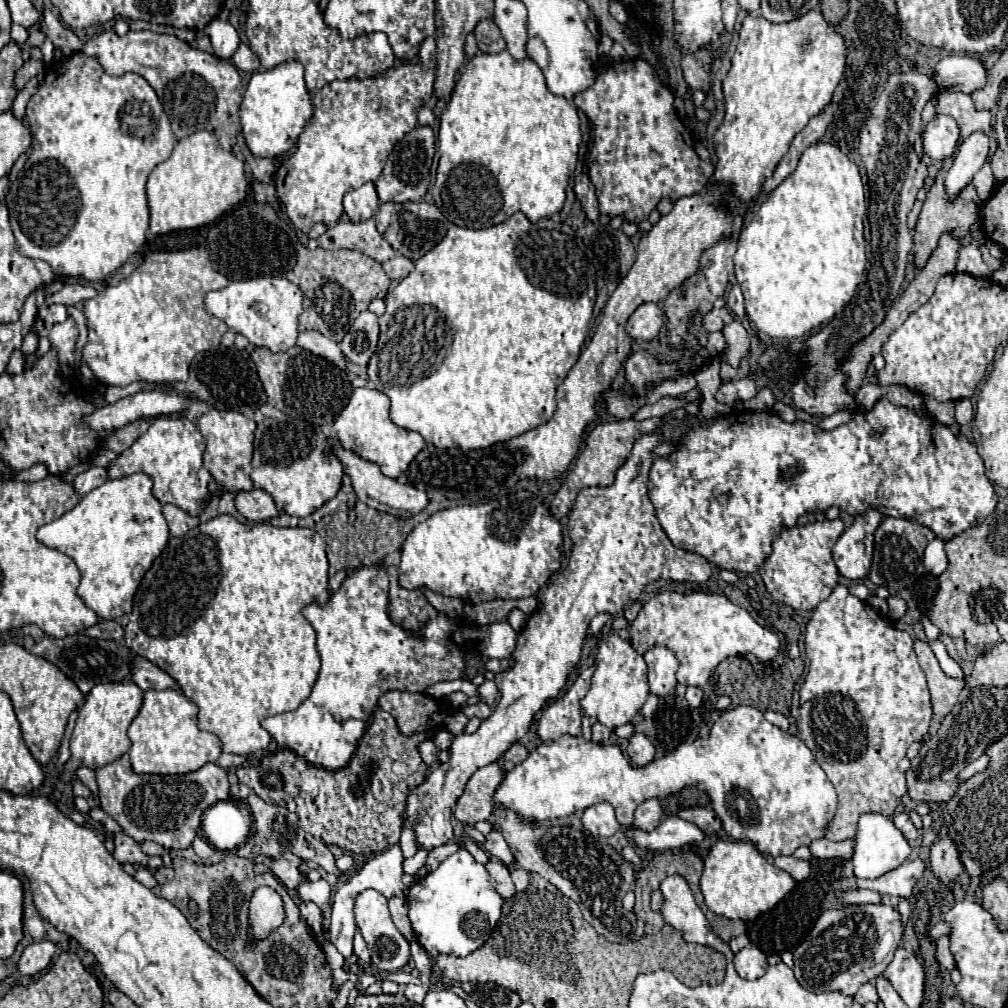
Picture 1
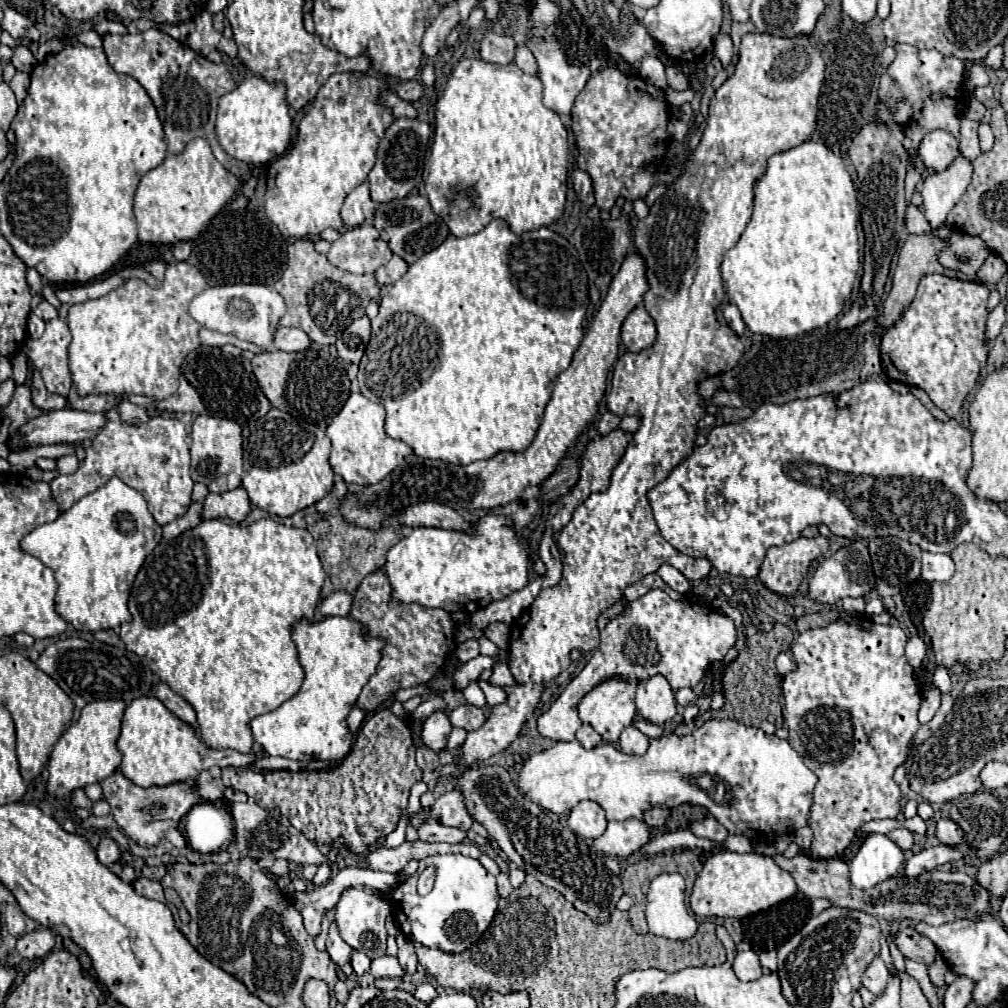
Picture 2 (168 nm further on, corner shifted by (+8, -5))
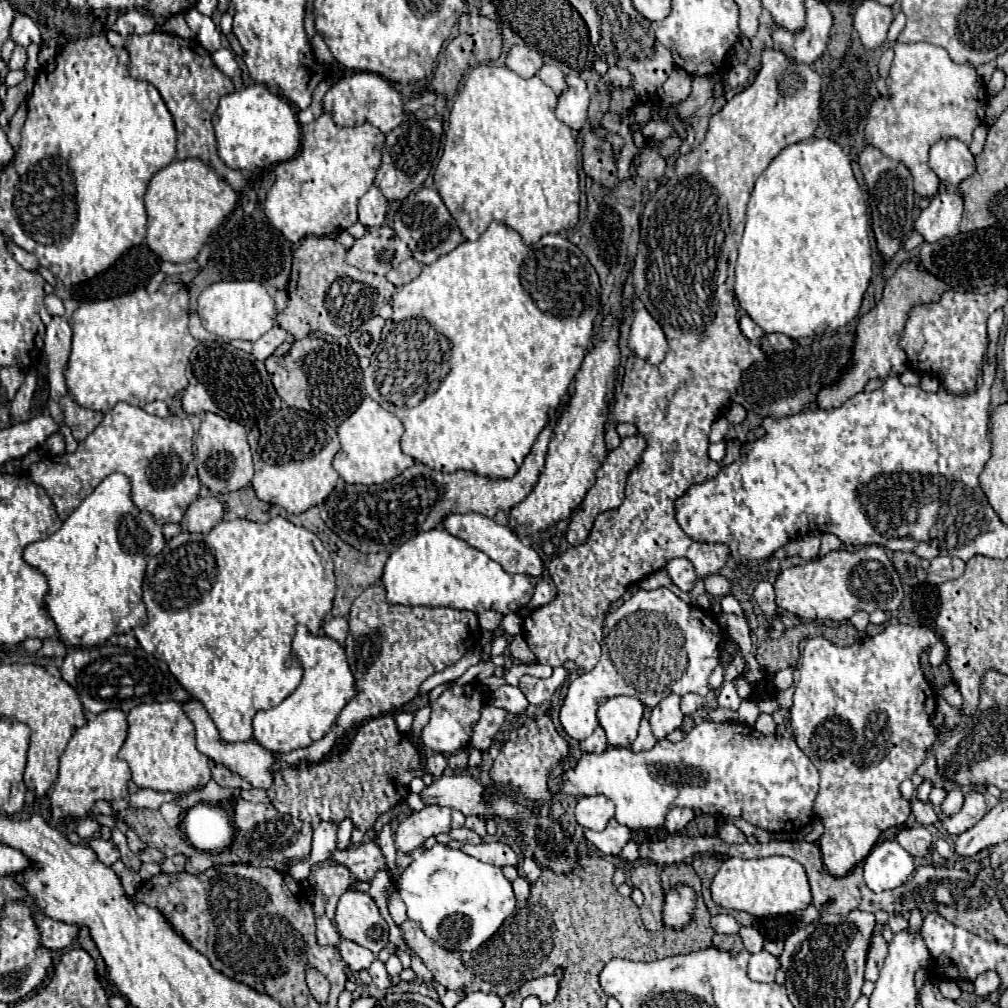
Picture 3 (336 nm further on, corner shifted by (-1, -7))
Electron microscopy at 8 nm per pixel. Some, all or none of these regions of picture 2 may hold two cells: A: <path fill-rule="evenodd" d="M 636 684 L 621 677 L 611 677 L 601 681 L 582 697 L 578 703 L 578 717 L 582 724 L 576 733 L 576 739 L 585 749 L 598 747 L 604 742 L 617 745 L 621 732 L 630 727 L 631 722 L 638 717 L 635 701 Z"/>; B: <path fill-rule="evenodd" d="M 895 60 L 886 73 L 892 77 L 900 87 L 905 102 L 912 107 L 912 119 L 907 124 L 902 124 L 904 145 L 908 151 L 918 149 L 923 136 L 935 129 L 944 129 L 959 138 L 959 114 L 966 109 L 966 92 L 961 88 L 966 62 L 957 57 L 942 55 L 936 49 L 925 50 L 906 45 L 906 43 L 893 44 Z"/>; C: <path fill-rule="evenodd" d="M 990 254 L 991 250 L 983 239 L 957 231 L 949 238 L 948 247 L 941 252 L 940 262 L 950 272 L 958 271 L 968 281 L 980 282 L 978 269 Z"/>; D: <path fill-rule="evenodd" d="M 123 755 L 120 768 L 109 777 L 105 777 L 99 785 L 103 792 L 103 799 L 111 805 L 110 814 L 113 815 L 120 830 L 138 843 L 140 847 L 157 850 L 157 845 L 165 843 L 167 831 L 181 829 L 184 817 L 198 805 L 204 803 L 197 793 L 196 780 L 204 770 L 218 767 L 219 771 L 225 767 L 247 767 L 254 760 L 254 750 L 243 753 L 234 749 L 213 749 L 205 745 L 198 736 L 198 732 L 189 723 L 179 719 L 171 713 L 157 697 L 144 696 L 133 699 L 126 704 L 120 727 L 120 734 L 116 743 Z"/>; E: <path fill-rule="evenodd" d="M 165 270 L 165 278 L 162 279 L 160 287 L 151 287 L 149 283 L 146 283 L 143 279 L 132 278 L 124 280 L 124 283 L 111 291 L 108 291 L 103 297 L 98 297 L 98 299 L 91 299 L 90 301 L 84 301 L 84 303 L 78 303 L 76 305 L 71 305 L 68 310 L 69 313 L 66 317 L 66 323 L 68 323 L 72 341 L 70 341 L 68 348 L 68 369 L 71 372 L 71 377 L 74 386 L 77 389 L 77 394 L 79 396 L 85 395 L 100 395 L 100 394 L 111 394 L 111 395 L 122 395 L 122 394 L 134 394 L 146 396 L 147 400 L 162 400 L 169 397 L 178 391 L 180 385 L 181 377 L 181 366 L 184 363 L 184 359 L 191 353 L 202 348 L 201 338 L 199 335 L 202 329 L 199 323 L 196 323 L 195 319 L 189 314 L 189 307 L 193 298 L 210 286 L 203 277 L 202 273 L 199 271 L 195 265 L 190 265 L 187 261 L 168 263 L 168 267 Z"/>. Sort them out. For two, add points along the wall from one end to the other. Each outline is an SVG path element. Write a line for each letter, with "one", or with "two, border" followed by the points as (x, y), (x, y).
A: two, border (582, 724), (588, 724), (604, 741)
B: one
C: one
D: two, border (120, 768), (125, 777), (143, 787), (195, 780)
E: one

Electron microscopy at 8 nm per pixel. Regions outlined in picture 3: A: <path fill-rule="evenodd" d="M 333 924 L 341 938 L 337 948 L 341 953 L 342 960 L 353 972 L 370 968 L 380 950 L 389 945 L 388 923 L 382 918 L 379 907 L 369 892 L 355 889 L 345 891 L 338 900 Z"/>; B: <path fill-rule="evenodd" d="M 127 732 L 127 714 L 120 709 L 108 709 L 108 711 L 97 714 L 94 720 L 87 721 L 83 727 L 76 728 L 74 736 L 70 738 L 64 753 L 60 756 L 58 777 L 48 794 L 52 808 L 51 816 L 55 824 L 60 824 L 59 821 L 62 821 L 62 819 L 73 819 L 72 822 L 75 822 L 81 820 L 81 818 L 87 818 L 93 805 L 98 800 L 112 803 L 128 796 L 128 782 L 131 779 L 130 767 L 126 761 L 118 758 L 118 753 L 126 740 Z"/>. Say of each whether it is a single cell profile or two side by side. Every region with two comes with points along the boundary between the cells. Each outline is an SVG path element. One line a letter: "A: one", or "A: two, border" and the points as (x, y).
A: two, border (341, 939), (352, 940), (361, 944), (376, 956)
B: one

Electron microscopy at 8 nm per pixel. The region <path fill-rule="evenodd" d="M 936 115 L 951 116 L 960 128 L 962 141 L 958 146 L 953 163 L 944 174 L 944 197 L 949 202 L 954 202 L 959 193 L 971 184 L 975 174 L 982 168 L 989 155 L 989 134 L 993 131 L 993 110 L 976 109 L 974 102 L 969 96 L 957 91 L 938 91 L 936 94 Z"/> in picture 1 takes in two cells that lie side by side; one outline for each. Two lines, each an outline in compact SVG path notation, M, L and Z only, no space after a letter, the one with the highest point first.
M938 91L936 94L936 115L951 116L960 128L962 139L973 132L989 137L993 131L993 110L976 109L969 96L957 91Z
M973 132L962 139L953 163L944 174L944 197L954 202L959 193L971 184L975 174L982 168L989 155L990 138L981 132Z

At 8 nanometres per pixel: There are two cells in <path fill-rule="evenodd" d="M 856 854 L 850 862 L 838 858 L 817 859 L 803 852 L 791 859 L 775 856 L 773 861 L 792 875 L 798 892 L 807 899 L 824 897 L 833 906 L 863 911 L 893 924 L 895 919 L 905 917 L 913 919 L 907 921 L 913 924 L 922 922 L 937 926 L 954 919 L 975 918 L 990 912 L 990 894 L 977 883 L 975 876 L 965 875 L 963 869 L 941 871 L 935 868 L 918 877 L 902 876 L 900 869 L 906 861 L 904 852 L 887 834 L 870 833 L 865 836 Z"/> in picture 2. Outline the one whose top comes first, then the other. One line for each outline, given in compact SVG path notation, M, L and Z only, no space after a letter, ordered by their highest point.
M870 833L865 836L855 857L848 862L851 884L867 890L898 876L905 862L902 849L887 834Z
M803 852L797 853L795 857L786 859L782 855L775 856L773 861L779 865L784 871L788 871L797 884L798 892L805 895L807 899L814 900L824 897L828 899L833 906L844 907L846 909L858 910L873 915L879 920L889 921L895 924L895 919L913 919L907 921L915 924L916 922L928 923L929 925L937 926L942 923L953 921L960 918L975 918L980 914L990 912L990 894L981 887L975 876L965 875L963 869L953 869L952 871L941 871L939 868L935 868L931 871L926 871L918 877L904 877L902 874L898 874L892 879L887 879L883 883L878 883L871 889L861 890L851 884L848 862L838 858L832 859L817 859Z

